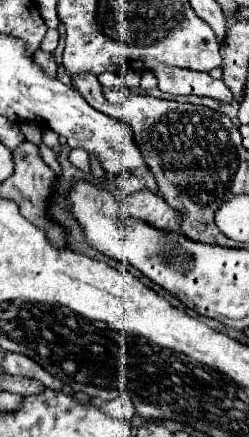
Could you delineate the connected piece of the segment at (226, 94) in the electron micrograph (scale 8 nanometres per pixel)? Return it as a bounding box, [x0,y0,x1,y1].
[153,66,233,102]

